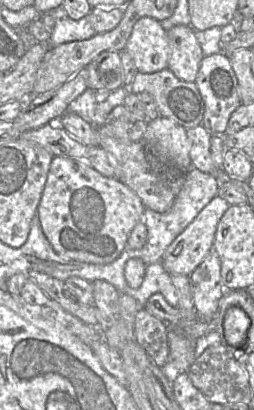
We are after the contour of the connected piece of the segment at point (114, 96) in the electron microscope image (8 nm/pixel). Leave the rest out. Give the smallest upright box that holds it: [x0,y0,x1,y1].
[67,87,126,127]

